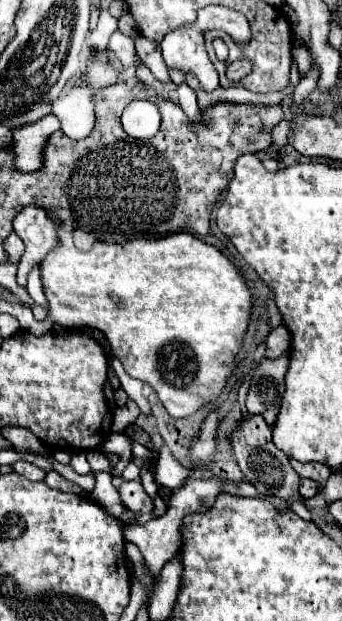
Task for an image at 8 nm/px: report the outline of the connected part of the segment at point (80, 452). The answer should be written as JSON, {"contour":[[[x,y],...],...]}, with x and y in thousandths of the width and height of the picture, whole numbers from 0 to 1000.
{"contour":[[[216,723],[216,726],[211,726],[211,742],[205,742],[205,749],[211,749],[211,755],[216,755],[222,762],[234,762],[234,765],[251,765],[251,762],[269,758],[263,749],[257,749],[257,742],[251,742],[251,726],[246,726],[246,723]]]}

